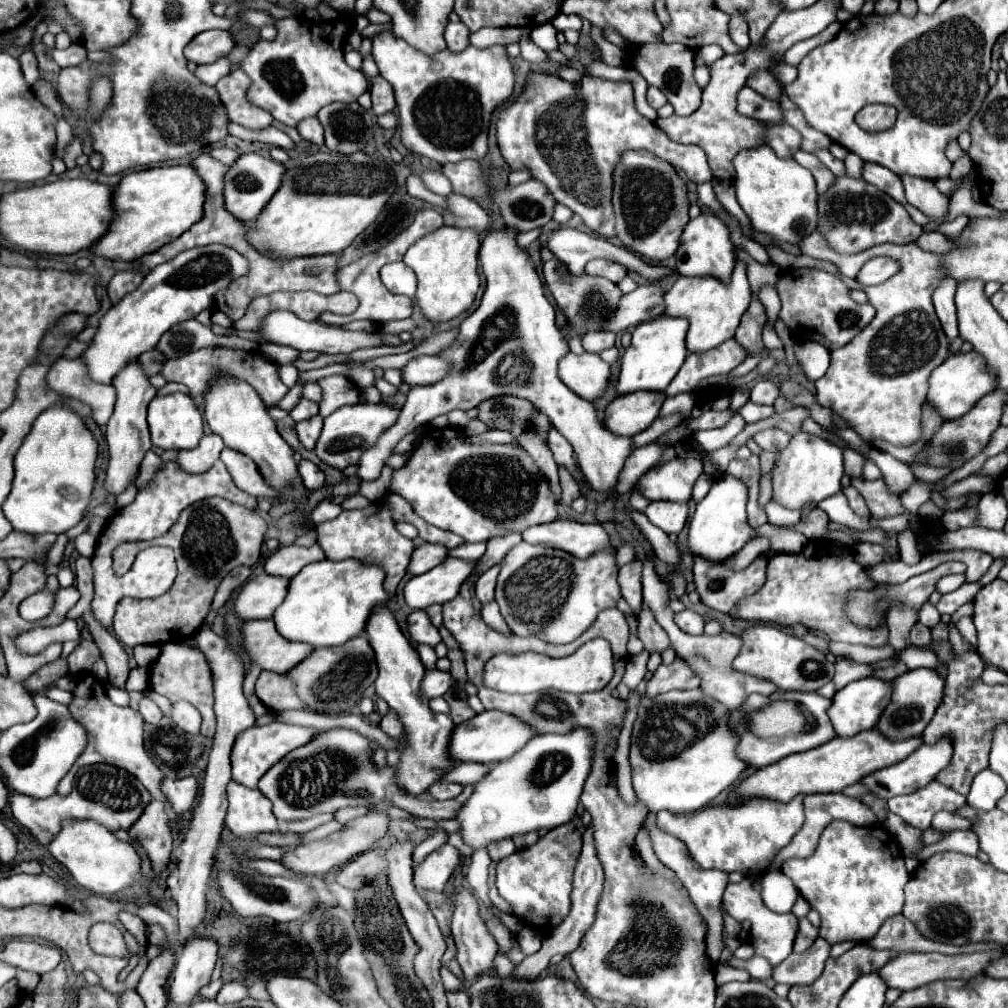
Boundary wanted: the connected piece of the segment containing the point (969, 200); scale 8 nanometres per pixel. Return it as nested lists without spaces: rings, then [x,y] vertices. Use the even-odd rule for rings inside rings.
[[[961,187],[949,203],[949,221],[957,219],[959,215],[967,215],[967,217],[1001,217],[1003,213],[997,213],[995,209],[991,209],[985,203],[975,203],[973,197],[971,197],[971,189]]]

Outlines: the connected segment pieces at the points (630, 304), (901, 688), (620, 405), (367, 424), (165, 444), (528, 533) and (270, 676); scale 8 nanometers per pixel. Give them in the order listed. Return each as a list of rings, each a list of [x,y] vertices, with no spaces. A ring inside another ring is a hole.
[[[641,285],[629,295],[623,295],[619,301],[619,309],[613,317],[603,323],[605,331],[619,333],[627,327],[651,321],[663,315],[663,295],[665,291],[659,285]]]
[[[913,669],[907,671],[905,675],[893,679],[893,695],[891,703],[883,711],[881,719],[877,721],[875,729],[881,731],[889,739],[907,739],[921,735],[923,729],[927,727],[927,721],[935,715],[935,709],[941,705],[943,695],[945,695],[945,677],[941,677],[935,669]]]
[[[637,391],[613,399],[605,409],[607,429],[627,437],[645,431],[657,419],[665,397],[665,393]]]
[[[359,401],[355,405],[345,405],[341,409],[337,409],[335,413],[331,413],[325,419],[323,425],[323,433],[315,445],[315,453],[317,457],[335,467],[335,469],[345,469],[353,463],[359,461],[359,457],[363,455],[363,451],[367,451],[369,447],[373,447],[377,443],[377,439],[381,437],[383,431],[387,431],[391,425],[395,425],[397,417],[399,417],[401,409],[395,407],[389,401],[379,401],[379,403],[367,403],[367,401]]]
[[[183,393],[157,395],[147,411],[151,441],[159,449],[193,449],[203,437],[203,415],[195,401]]]
[[[553,521],[545,525],[535,525],[523,531],[523,541],[533,545],[547,545],[553,549],[563,549],[575,557],[587,557],[599,549],[609,547],[609,535],[597,523],[587,525],[579,521]]]
[[[261,671],[257,683],[255,683],[255,693],[265,703],[267,709],[271,711],[289,711],[289,709],[303,709],[311,711],[295,693],[295,683],[287,675],[271,673],[271,671]]]

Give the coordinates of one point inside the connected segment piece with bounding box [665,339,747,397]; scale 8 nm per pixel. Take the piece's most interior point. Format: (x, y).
(723, 359)

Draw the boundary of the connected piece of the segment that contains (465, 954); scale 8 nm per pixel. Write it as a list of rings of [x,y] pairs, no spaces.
[[[467,889],[459,891],[453,895],[453,903],[455,903],[455,913],[453,913],[453,923],[451,923],[451,931],[453,931],[453,939],[457,945],[457,961],[465,973],[465,981],[471,983],[475,981],[481,973],[489,973],[495,971],[495,941],[491,941],[491,933],[487,933],[487,927],[483,925],[483,919],[479,917],[479,905],[475,895],[471,895]]]

